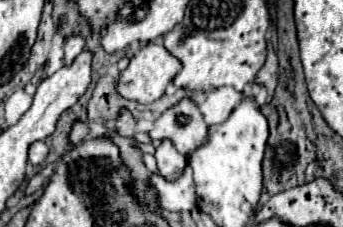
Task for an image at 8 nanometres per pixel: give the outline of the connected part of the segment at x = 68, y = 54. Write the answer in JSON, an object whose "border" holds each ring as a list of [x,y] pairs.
{"border":[[[69,36],[65,44],[65,64],[71,64],[73,58],[85,48],[85,38],[83,36]]]}

